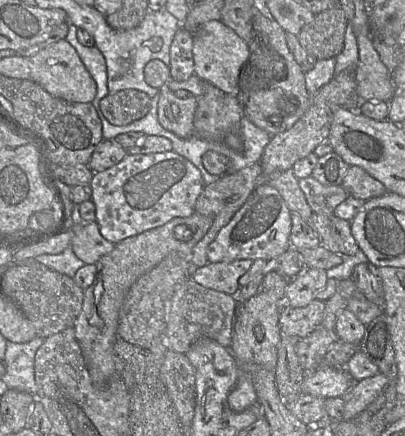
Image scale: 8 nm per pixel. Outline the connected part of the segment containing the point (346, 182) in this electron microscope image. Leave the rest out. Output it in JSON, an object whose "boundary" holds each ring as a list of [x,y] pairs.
{"boundary":[[[350,166],[341,186],[347,193],[361,200],[380,197],[387,192],[386,187],[379,180],[359,166]]]}

